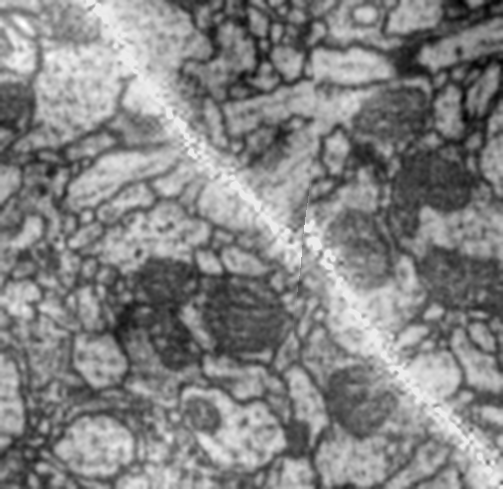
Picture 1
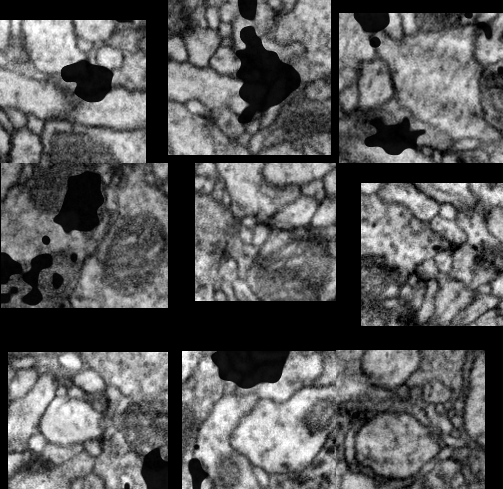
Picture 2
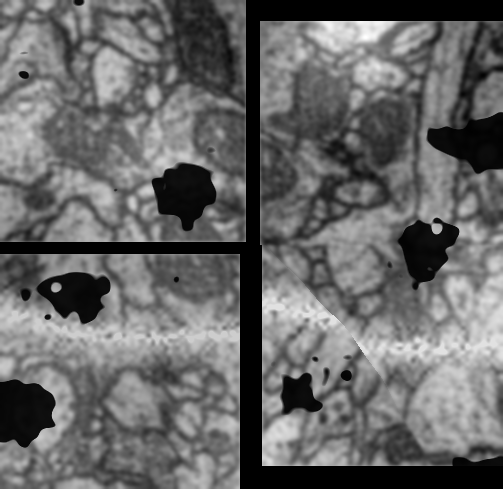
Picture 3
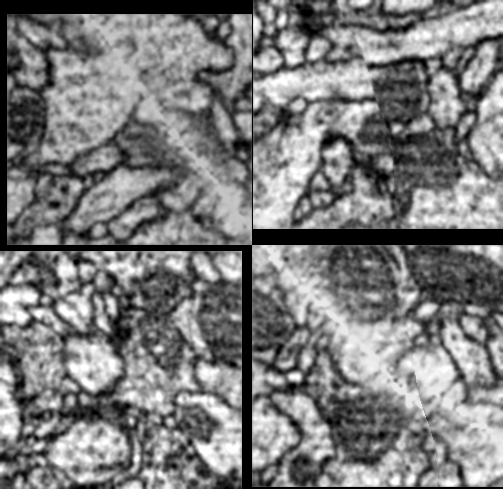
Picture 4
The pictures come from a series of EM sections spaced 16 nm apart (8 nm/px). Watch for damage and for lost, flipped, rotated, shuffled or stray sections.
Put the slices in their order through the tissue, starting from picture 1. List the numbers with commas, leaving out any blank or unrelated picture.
1, 2, 4, 3

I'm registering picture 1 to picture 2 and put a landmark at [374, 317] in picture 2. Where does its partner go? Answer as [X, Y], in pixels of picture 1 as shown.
[159, 322]

